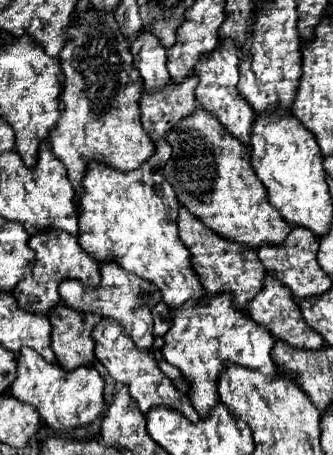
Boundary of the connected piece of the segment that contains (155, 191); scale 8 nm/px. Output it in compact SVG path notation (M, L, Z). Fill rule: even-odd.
M165 142L155 146L155 154L131 172L117 172L95 162L89 164L83 178L85 194L79 200L79 244L99 264L115 262L125 272L155 284L163 294L163 302L171 310L177 310L183 302L199 298L203 286L191 266L189 250L177 232L179 202L163 176L171 146Z

